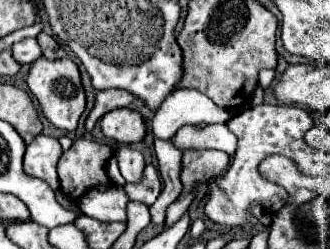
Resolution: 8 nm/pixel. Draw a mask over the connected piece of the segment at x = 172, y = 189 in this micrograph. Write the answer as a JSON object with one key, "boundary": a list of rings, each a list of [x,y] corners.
{"boundary":[[[155,139],[155,155],[157,155],[157,161],[159,161],[159,173],[161,173],[161,179],[163,179],[165,187],[163,187],[157,203],[151,205],[149,211],[151,211],[151,223],[153,225],[163,225],[167,205],[177,201],[177,197],[183,191],[183,185],[181,185],[181,179],[179,179],[183,153],[181,153],[181,149],[177,149],[173,145],[173,141]]]}

